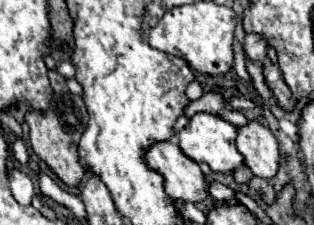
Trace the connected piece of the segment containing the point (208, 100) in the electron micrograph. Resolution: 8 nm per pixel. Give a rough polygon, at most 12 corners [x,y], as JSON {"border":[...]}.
{"border":[[214,92],[190,102],[184,116],[192,118],[198,112],[222,114],[224,100]]}

